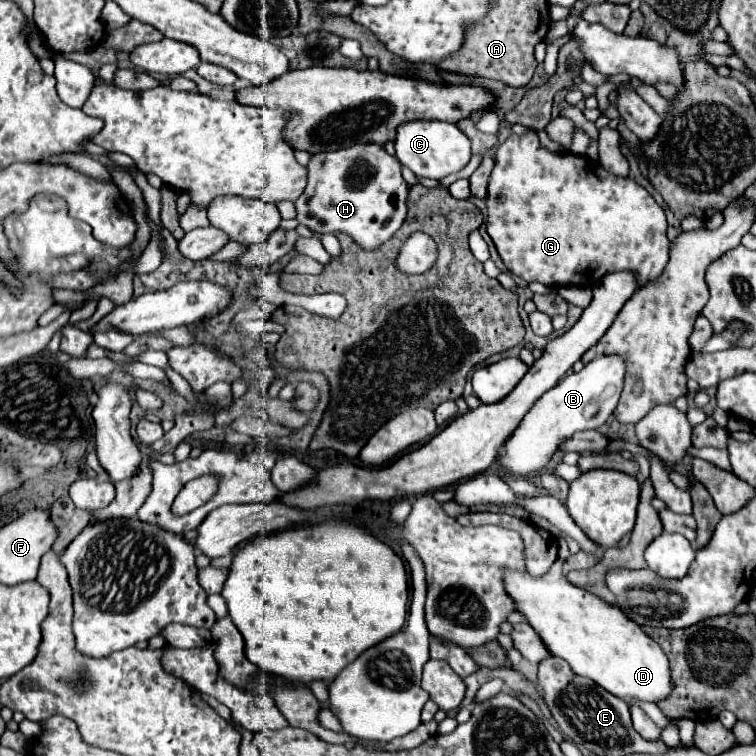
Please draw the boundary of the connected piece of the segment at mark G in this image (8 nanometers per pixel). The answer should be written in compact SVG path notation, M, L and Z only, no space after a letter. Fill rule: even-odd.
M528 132L524 136L518 136L518 134L512 134L504 144L498 146L496 150L496 166L492 170L492 176L490 176L490 184L488 184L488 198L486 198L486 204L488 204L488 220L486 220L486 230L488 230L488 236L492 238L504 266L520 276L522 280L526 282L540 282L544 286L554 286L554 288L560 288L560 286L570 286L570 284L576 284L576 286L594 286L596 282L600 282L602 276L610 274L610 272L616 272L616 270L634 270L638 272L638 286L646 286L648 282L656 280L664 266L668 264L668 246L670 246L670 240L666 238L666 216L664 216L664 210L656 204L656 200L640 186L636 184L632 178L622 178L622 176L616 176L608 170L604 170L598 162L586 158L586 156L578 156L578 154L552 154L550 150L542 148L536 132Z

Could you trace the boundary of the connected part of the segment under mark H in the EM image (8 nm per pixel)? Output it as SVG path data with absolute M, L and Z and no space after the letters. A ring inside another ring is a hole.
M354 144L310 158L308 186L296 200L296 218L312 232L346 232L362 248L374 250L402 226L406 198L408 184L400 174L400 162L378 144Z

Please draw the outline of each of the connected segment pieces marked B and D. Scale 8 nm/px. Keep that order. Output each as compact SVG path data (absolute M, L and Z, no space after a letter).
M604 354L586 364L580 372L572 372L562 378L550 392L546 392L534 408L520 422L516 432L506 440L498 462L514 476L530 476L546 468L550 456L558 450L558 444L578 430L600 428L614 412L626 374L626 358Z
M560 560L544 576L530 576L516 570L504 570L504 590L514 600L516 610L538 632L552 656L564 658L574 674L594 680L610 694L630 700L660 702L670 690L670 666L662 648L644 634L644 630L618 606L574 586L562 572Z

